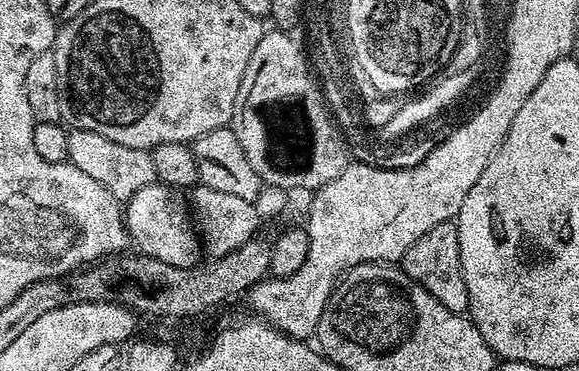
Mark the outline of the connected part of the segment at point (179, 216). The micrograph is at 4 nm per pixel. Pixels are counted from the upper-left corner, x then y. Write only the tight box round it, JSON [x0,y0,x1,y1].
[125,182,201,268]

